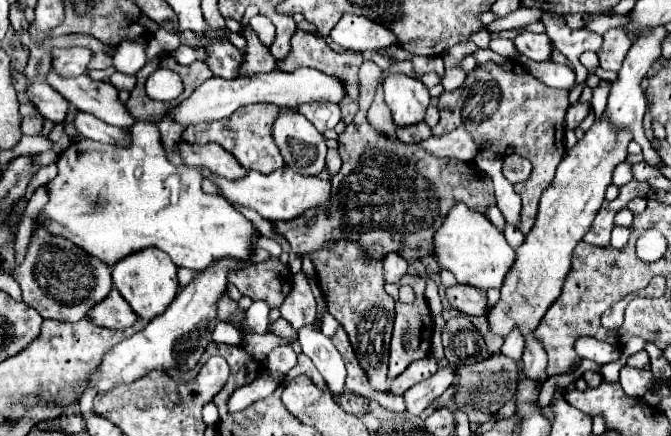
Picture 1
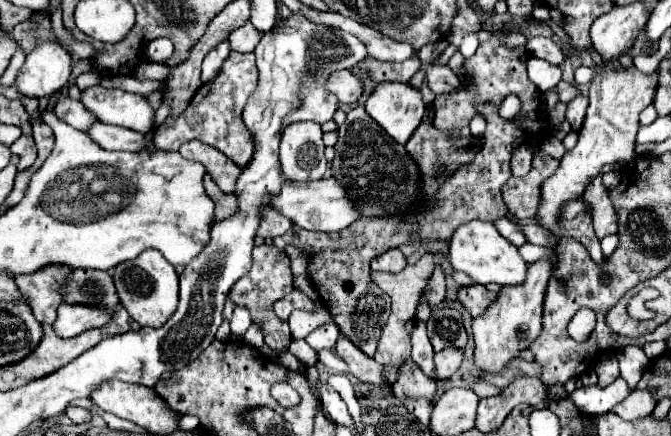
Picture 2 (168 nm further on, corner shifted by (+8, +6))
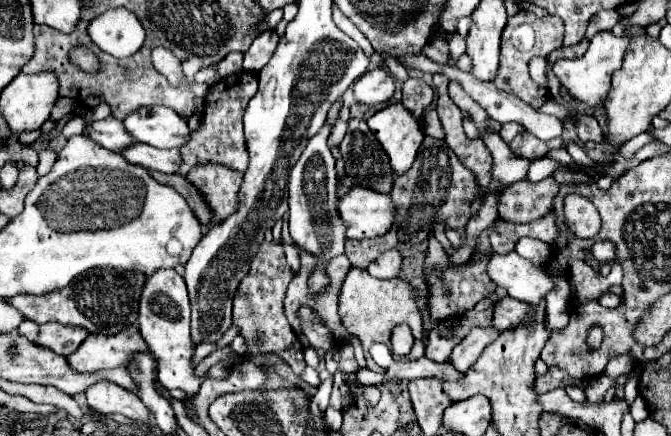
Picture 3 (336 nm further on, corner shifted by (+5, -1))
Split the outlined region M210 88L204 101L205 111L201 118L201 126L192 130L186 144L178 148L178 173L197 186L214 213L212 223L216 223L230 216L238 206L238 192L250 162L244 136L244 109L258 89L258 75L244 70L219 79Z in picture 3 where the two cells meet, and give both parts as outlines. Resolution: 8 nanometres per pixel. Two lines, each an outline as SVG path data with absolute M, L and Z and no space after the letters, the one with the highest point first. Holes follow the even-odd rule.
M244 70L219 79L210 88L204 101L205 111L201 118L201 126L197 130L192 130L186 144L178 148L180 152L178 173L181 176L186 177L197 163L217 162L241 173L249 166L250 157L244 136L243 116L248 100L251 100L258 89L258 75Z
M217 162L197 163L187 174L214 213L212 223L224 220L238 206L238 192L244 173Z

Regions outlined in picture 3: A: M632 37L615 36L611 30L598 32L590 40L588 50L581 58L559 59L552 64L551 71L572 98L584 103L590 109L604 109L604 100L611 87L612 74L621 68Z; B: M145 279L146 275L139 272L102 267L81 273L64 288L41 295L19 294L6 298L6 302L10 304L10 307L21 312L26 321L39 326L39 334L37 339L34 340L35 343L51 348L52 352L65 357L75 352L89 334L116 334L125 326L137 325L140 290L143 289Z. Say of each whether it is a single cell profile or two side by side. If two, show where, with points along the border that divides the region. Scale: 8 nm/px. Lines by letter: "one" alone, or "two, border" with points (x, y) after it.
A: one
B: two, border (39, 326), (42, 323), (53, 320), (69, 325), (80, 325), (90, 333)

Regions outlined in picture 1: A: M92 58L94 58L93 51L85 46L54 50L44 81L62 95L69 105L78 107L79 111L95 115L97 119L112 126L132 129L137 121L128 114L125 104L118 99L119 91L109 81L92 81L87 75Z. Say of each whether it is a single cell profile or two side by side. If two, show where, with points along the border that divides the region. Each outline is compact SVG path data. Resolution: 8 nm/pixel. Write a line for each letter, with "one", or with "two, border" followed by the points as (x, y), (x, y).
A: two, border (50, 67), (58, 73), (68, 76), (75, 77), (84, 72), (86, 73)

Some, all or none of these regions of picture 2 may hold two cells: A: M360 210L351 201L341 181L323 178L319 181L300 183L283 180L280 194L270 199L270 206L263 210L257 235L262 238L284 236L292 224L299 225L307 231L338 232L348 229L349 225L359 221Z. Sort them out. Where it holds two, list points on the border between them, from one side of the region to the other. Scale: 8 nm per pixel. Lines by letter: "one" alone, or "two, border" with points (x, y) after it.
A: two, border (270, 206), (276, 208), (293, 223)

